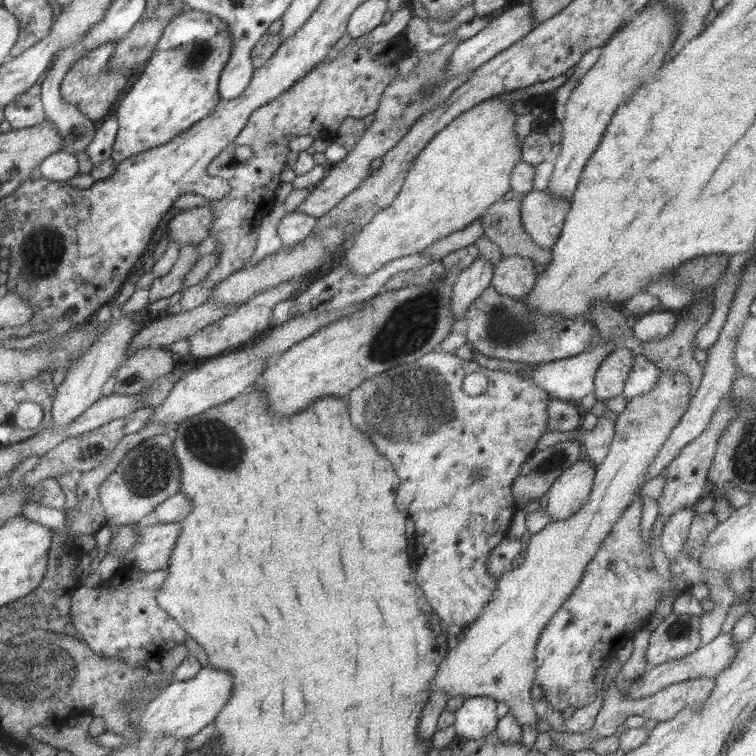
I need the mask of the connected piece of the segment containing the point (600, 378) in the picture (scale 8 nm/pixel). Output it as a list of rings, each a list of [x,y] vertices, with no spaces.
[[[623,347],[615,348],[603,357],[594,374],[594,395],[597,400],[622,394],[633,359],[631,351]]]

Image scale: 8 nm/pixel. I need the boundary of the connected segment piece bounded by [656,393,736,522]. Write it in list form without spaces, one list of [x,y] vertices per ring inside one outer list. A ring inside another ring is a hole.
[[[730,393],[724,396],[717,405],[716,411],[709,419],[707,426],[701,431],[701,434],[694,438],[679,450],[675,458],[666,466],[667,477],[665,477],[665,486],[657,498],[658,514],[663,518],[663,522],[667,522],[667,518],[671,518],[671,514],[675,514],[675,510],[679,508],[692,508],[699,501],[699,497],[703,494],[703,487],[707,478],[708,470],[713,458],[715,445],[719,435],[725,428],[725,425],[736,417],[736,408],[730,400]]]

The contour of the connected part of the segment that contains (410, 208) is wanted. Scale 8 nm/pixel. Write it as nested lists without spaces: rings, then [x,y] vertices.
[[[493,96],[472,106],[455,117],[438,134],[435,134],[423,150],[416,154],[406,172],[401,190],[389,206],[381,209],[355,234],[350,246],[344,250],[338,263],[350,266],[351,274],[369,276],[383,264],[393,259],[419,253],[432,242],[461,230],[473,222],[489,208],[490,204],[502,200],[503,194],[510,189],[510,174],[521,160],[520,146],[515,138],[515,118],[511,105]]]

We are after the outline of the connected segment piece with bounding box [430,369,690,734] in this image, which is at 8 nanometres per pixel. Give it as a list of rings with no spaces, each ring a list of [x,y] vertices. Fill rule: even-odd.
[[[660,369],[658,379],[652,386],[651,390],[647,390],[646,393],[640,394],[639,396],[627,400],[623,411],[616,416],[616,420],[614,422],[614,435],[612,441],[610,442],[610,447],[608,448],[607,454],[605,455],[605,458],[603,458],[603,460],[597,466],[595,466],[596,469],[594,478],[592,480],[592,488],[589,497],[587,498],[587,503],[583,504],[583,507],[579,508],[579,511],[571,514],[571,516],[569,516],[568,518],[565,518],[564,520],[557,520],[557,522],[550,521],[545,526],[545,528],[531,535],[531,538],[529,538],[529,544],[527,544],[527,554],[525,554],[525,558],[523,558],[523,561],[518,567],[512,568],[510,571],[507,571],[503,575],[500,575],[498,577],[495,588],[491,591],[489,600],[487,604],[483,606],[483,610],[480,616],[475,620],[475,622],[463,629],[463,638],[461,638],[461,640],[458,640],[457,644],[445,653],[443,660],[438,664],[437,670],[433,675],[434,679],[430,682],[430,690],[432,690],[431,693],[434,693],[436,690],[444,690],[448,698],[457,695],[462,696],[464,699],[476,696],[488,696],[493,698],[493,700],[504,702],[506,703],[508,708],[511,709],[511,712],[513,712],[513,714],[515,715],[515,718],[517,719],[517,722],[520,724],[520,726],[529,725],[537,734],[537,730],[535,727],[537,716],[533,711],[533,707],[531,707],[532,699],[529,696],[529,689],[532,686],[532,680],[536,669],[536,662],[534,660],[535,645],[537,644],[537,639],[539,638],[541,631],[545,629],[547,623],[549,623],[551,619],[553,619],[555,612],[561,609],[563,603],[567,600],[567,598],[569,598],[569,595],[579,584],[587,563],[589,563],[589,561],[591,561],[591,559],[595,557],[595,553],[597,553],[597,550],[599,549],[599,547],[601,547],[601,544],[607,537],[607,533],[611,530],[611,527],[615,525],[615,521],[617,521],[617,519],[621,517],[621,514],[629,507],[629,498],[631,498],[631,495],[633,495],[633,493],[635,493],[635,491],[639,489],[639,485],[643,483],[643,479],[645,479],[645,472],[648,470],[650,462],[653,462],[655,455],[658,454],[658,452],[660,451],[661,445],[663,444],[663,442],[665,442],[665,440],[667,440],[669,433],[671,432],[671,430],[673,430],[673,428],[675,428],[675,425],[679,422],[681,415],[687,410],[689,401],[690,384],[687,376],[685,376],[683,373],[672,371],[669,369]]]

